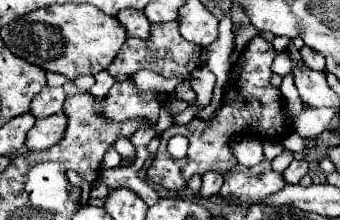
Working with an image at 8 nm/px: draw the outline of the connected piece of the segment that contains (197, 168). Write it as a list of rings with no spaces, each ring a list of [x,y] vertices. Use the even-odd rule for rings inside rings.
[[[261,37],[251,39],[247,43],[247,47],[241,51],[239,59],[231,67],[229,81],[225,85],[223,105],[219,107],[215,117],[209,121],[193,119],[191,123],[185,125],[185,137],[189,139],[187,157],[181,161],[161,161],[161,155],[167,155],[165,143],[169,139],[163,135],[157,157],[151,163],[151,167],[147,169],[147,177],[151,177],[151,181],[155,185],[161,185],[163,189],[175,191],[175,189],[181,189],[187,185],[191,171],[193,173],[207,173],[207,171],[225,173],[225,171],[229,171],[229,167],[237,165],[237,157],[233,155],[231,143],[241,137],[257,137],[261,141],[285,139],[293,131],[293,127],[291,127],[293,123],[287,117],[287,107],[285,107],[285,99],[283,99],[281,91],[269,83],[273,59],[275,59],[275,51],[269,41],[265,41]],[[183,169],[185,171],[191,169],[191,171],[187,171],[187,177],[181,175]]]

